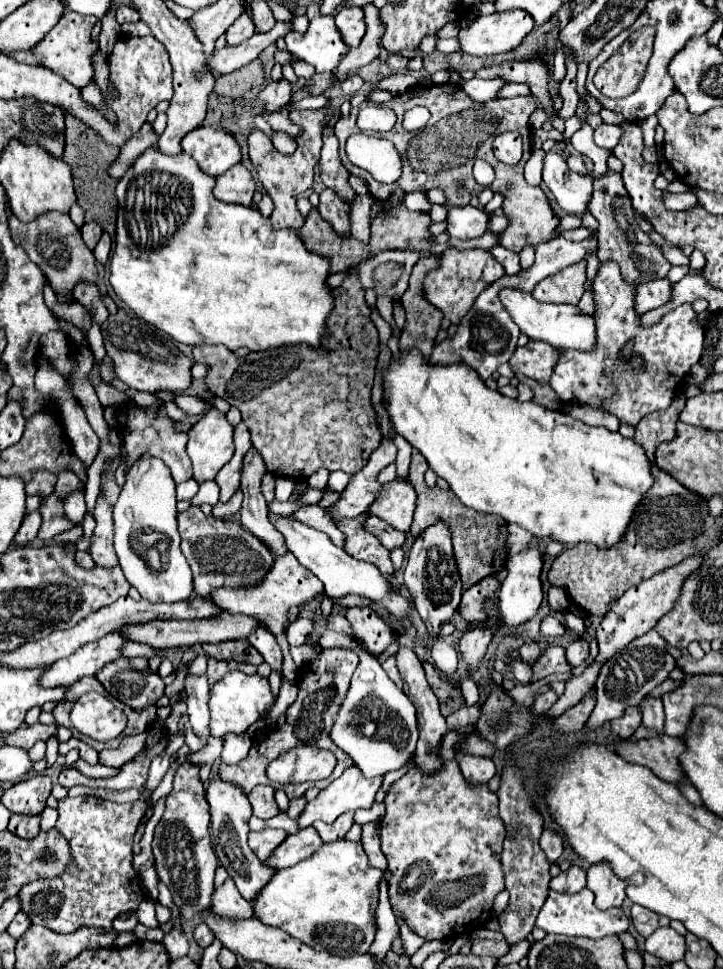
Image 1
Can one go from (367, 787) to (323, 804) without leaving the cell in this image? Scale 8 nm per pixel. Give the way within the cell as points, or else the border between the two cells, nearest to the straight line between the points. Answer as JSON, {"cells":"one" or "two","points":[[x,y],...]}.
{"cells":"one","points":[[345,797]]}

